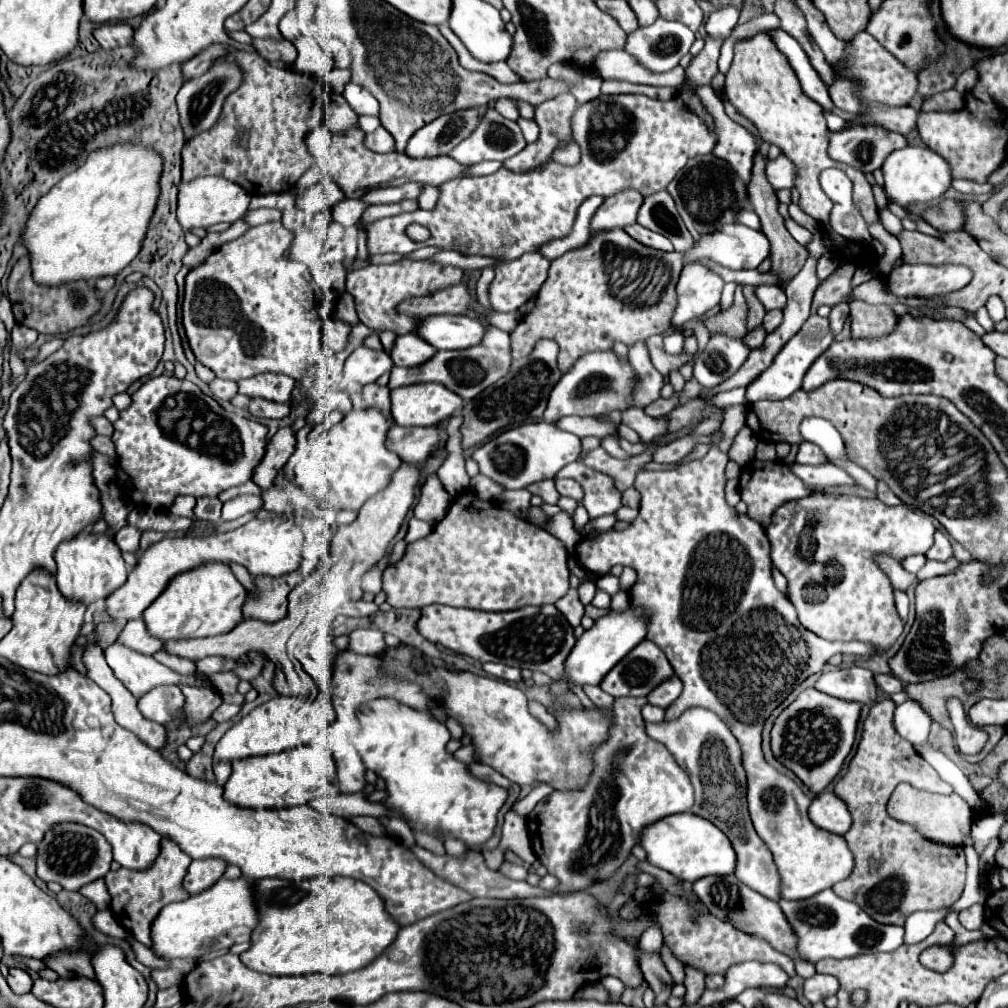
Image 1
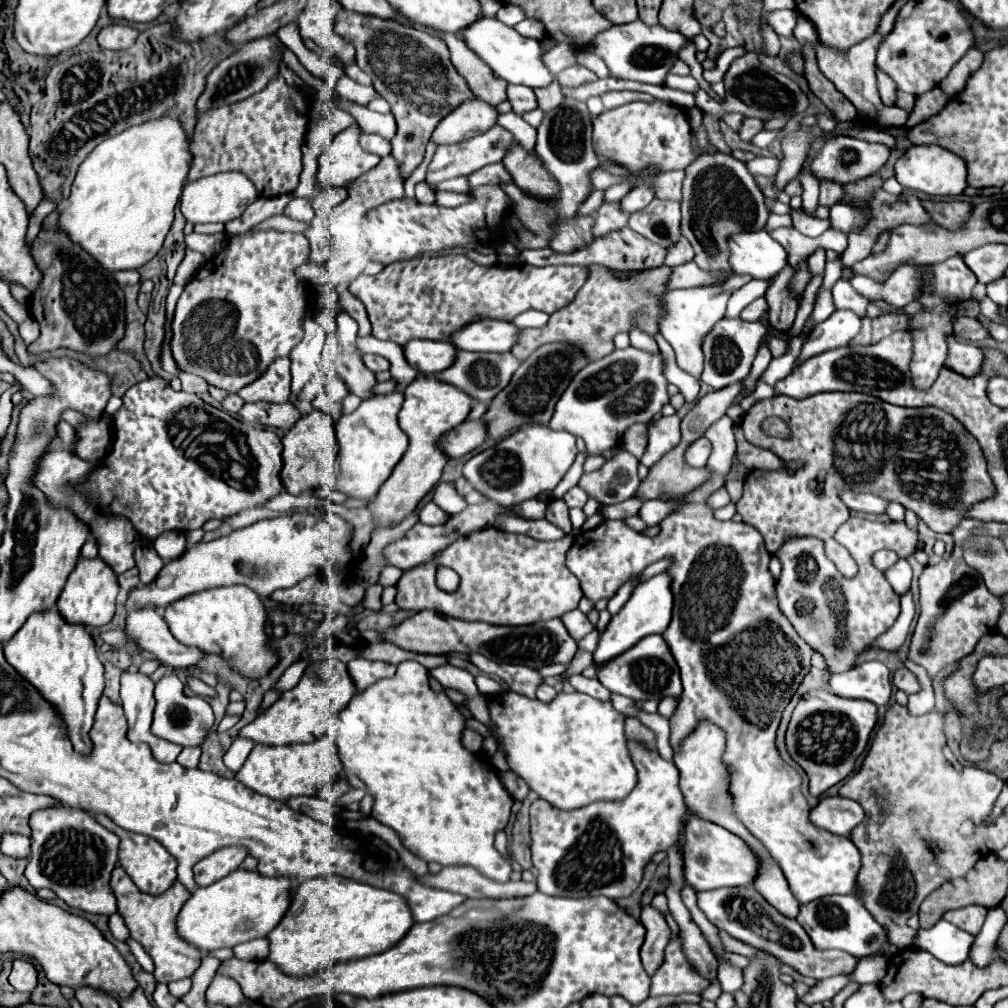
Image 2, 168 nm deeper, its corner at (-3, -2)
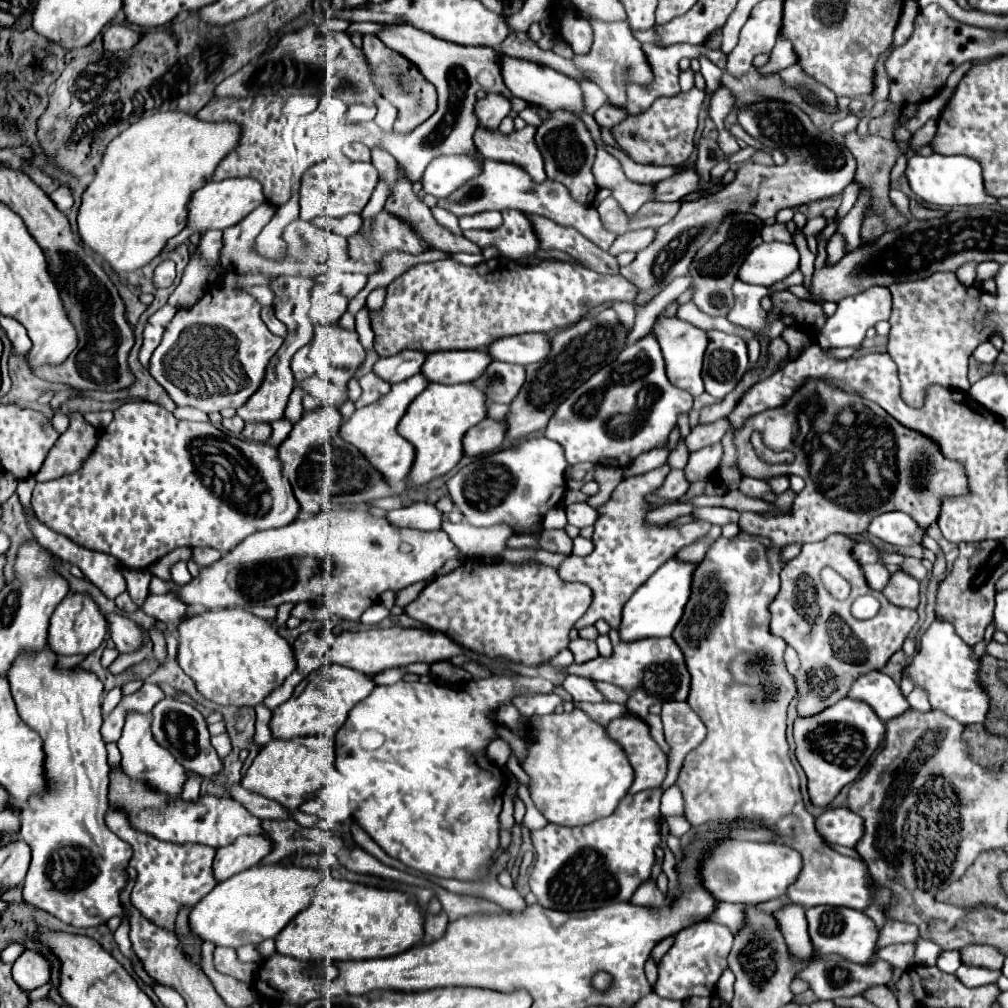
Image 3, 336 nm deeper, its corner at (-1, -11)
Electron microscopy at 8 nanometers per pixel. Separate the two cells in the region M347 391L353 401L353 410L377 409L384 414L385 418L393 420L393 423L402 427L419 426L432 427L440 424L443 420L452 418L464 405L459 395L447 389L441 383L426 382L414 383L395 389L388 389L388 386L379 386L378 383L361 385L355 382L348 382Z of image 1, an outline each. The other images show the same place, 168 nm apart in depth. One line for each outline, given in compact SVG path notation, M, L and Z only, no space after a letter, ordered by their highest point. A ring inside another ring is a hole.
M349 381L347 391L353 401L353 410L377 409L381 414L384 414L385 418L392 420L388 386L379 386L377 382L361 385Z
M414 383L390 390L392 420L402 427L436 426L463 405L463 399L441 383Z

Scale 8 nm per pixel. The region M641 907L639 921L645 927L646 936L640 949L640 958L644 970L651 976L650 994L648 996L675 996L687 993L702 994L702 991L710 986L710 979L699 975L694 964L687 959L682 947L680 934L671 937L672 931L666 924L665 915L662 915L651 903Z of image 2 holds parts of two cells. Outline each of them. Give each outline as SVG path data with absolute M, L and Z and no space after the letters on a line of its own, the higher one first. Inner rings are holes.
M651 903L641 906L639 921L644 925L646 936L640 949L642 966L648 975L654 975L664 962L664 951L670 942L672 931L662 915Z
M680 934L670 938L664 951L664 962L650 978L649 997L702 994L710 986L710 979L699 975L687 959Z

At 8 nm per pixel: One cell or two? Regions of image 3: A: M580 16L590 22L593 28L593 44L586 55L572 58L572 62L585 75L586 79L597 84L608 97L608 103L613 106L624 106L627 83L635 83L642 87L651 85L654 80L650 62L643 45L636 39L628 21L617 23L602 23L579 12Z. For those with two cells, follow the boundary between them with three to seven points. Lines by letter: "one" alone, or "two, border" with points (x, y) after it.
A: one

